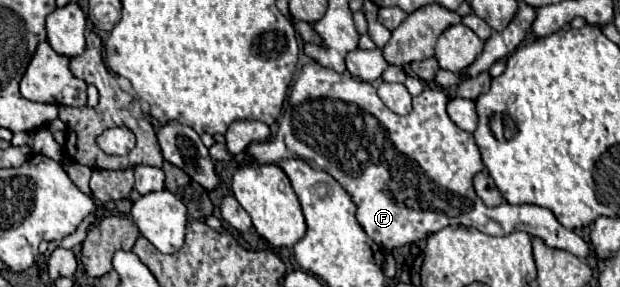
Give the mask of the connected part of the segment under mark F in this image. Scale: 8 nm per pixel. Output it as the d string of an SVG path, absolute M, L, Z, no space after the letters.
M312 62L300 70L298 80L292 84L292 92L288 96L286 112L294 112L292 134L284 134L282 130L272 140L250 144L248 150L250 156L254 156L262 164L274 164L284 158L300 158L310 166L328 172L356 204L356 220L362 230L386 250L414 244L446 226L478 226L480 232L490 236L506 236L510 232L524 230L530 236L544 240L544 244L550 248L560 248L572 252L578 258L586 258L590 254L590 246L576 232L564 228L548 208L530 204L512 206L508 202L496 208L488 208L476 196L472 178L485 167L480 160L474 136L460 130L448 118L446 102L448 96L442 90L424 88L422 94L414 96L412 112L406 116L398 116L384 106L372 84L350 76L348 72L336 74L334 70Z

